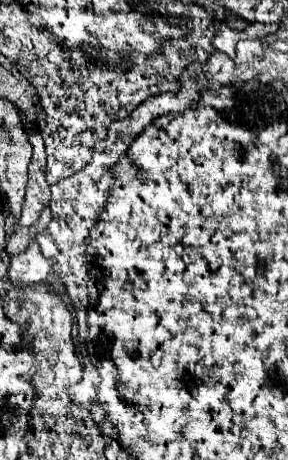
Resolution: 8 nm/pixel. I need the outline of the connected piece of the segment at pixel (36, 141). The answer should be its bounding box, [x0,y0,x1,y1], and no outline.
[18,113,50,227]

